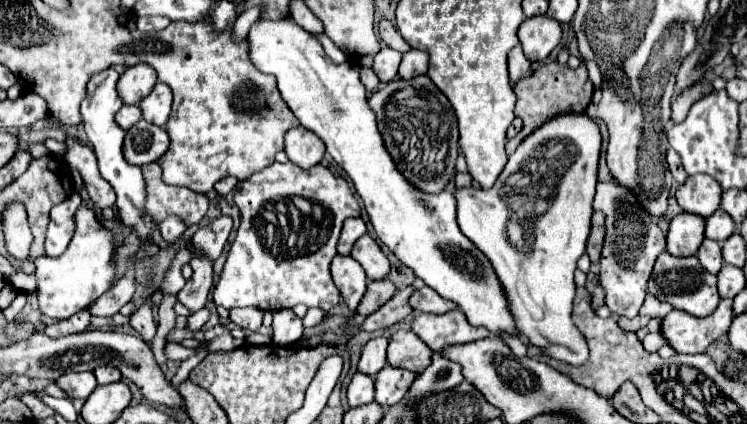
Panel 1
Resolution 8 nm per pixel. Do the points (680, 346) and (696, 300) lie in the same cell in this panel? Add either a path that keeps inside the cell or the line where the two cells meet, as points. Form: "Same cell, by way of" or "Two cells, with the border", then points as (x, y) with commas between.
Two cells, with the border (674, 308), (687, 312), (689, 315), (693, 315), (693, 317), (703, 318), (713, 313), (722, 300)

